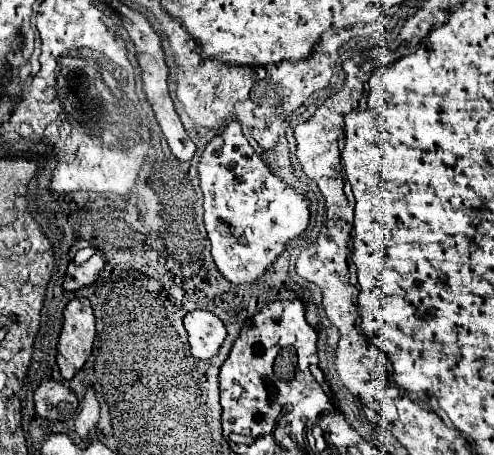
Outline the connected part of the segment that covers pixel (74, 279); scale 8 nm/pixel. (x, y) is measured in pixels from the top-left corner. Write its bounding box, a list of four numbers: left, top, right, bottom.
[64,251,104,291]

